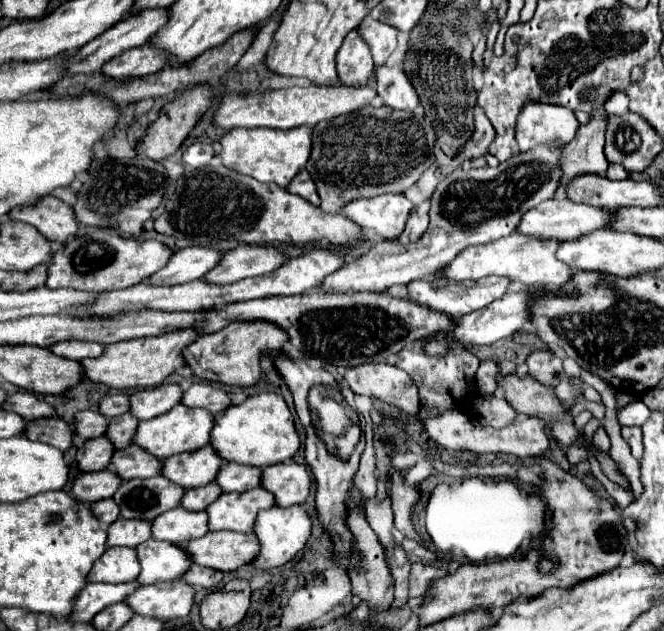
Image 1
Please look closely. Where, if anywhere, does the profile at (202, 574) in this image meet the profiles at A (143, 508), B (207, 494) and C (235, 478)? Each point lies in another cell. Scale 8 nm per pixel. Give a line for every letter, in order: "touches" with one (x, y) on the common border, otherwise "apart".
A: apart
B: apart
C: apart

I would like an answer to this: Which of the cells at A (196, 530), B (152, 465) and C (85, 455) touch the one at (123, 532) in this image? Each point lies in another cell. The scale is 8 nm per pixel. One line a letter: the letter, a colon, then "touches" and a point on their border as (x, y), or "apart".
A: touches (151, 528)
B: apart
C: apart

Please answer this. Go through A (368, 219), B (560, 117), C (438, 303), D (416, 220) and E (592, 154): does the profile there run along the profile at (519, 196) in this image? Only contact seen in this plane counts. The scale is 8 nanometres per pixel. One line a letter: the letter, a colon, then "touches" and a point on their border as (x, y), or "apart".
A: touches (389, 239)
B: touches (541, 143)
C: touches (414, 279)
D: touches (424, 232)
E: touches (561, 167)

